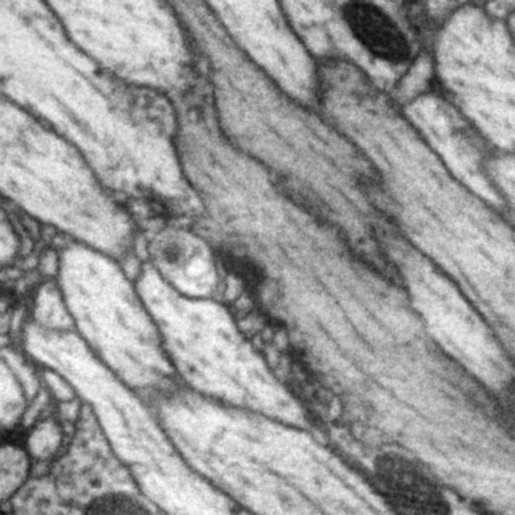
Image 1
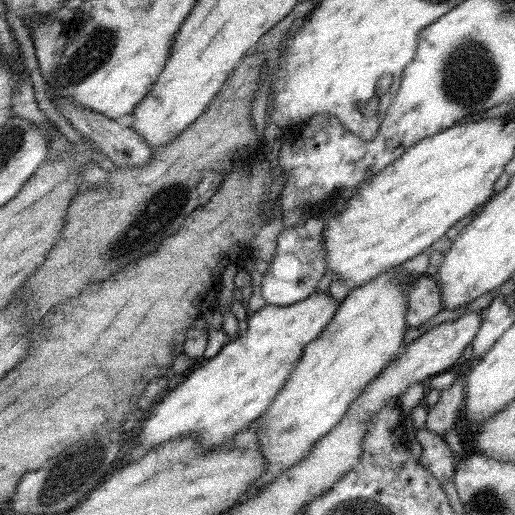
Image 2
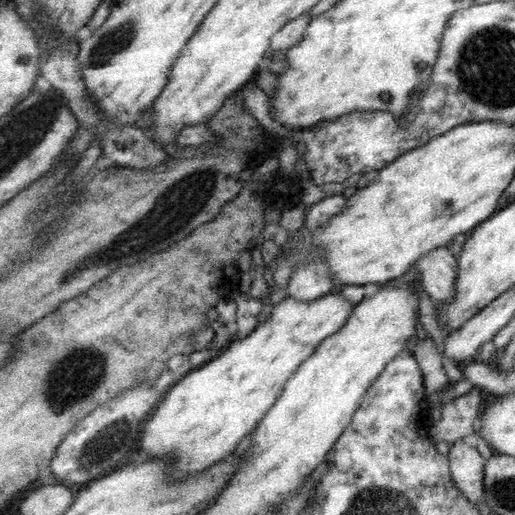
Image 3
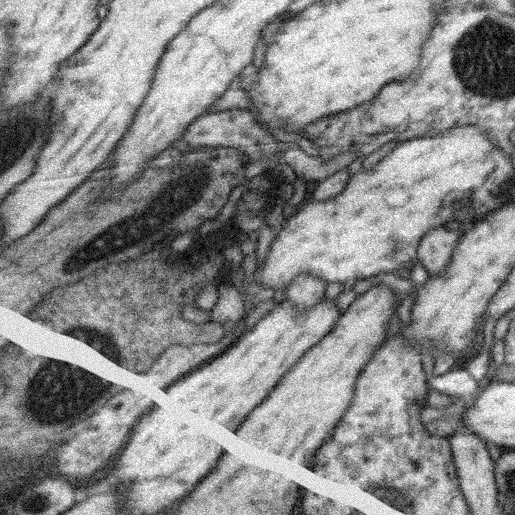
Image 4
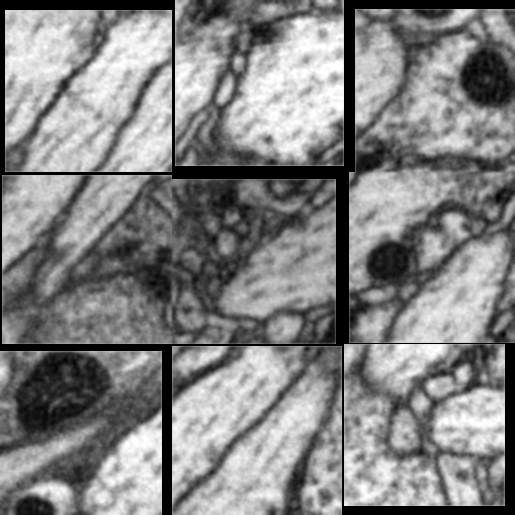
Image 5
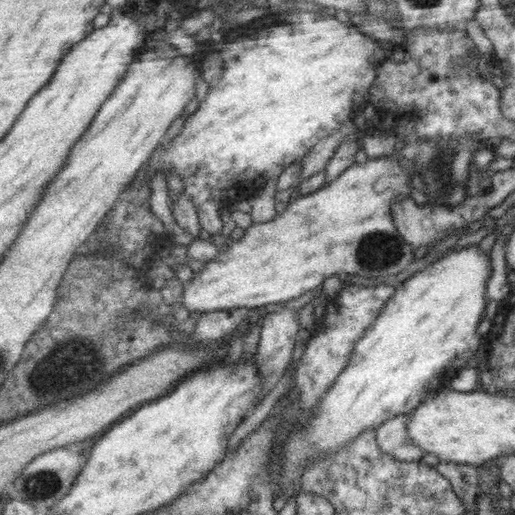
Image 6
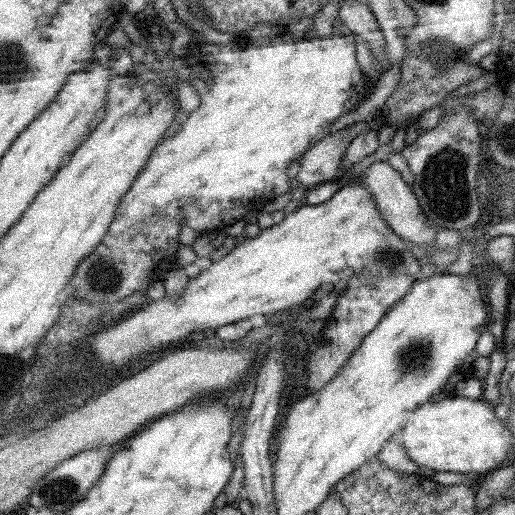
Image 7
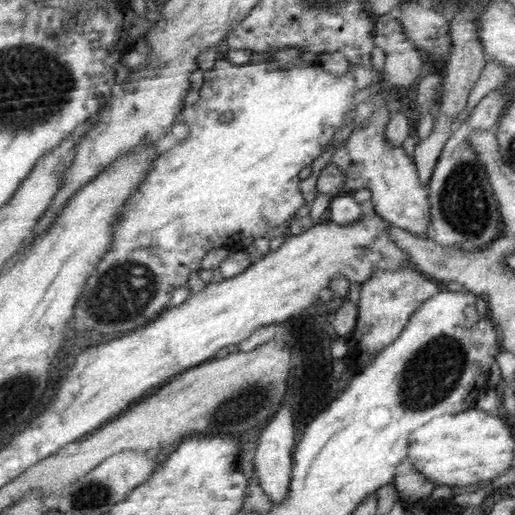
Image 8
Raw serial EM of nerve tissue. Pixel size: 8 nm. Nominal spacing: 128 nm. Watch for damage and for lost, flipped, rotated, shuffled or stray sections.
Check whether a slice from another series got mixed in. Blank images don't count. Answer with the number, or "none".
none

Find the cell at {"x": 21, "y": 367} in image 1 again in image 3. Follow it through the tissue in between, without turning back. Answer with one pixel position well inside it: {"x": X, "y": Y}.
{"x": 457, "y": 419}

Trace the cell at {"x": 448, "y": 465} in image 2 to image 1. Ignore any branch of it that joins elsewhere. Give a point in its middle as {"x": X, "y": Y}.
{"x": 43, "y": 440}

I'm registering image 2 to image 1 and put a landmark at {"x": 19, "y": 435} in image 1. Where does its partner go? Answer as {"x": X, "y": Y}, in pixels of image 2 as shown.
{"x": 456, "y": 446}

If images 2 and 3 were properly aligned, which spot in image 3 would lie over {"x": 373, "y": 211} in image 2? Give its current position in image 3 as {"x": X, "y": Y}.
{"x": 400, "y": 201}

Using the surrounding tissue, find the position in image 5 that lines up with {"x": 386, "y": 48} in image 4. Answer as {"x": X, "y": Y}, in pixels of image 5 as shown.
{"x": 387, "y": 71}

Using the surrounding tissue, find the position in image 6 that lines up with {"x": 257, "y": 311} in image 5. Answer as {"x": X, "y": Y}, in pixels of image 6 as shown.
{"x": 258, "y": 294}

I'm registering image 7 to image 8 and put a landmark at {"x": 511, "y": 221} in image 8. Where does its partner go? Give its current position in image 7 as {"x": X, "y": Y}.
{"x": 491, "y": 210}

